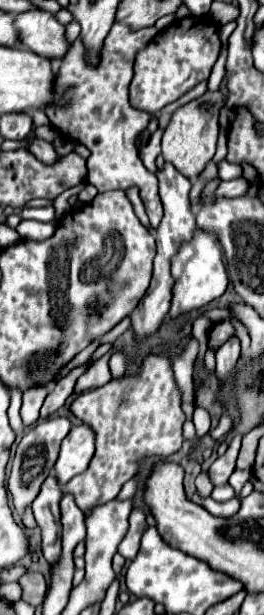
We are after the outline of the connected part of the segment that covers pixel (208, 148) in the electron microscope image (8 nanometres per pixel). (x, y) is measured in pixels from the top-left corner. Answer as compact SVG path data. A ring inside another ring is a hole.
M219 90L205 92L201 98L175 110L175 114L173 114L173 118L163 134L163 158L165 158L165 162L171 162L191 182L201 174L201 170L215 156L217 130L219 130L219 108L221 106L223 106L223 94Z

